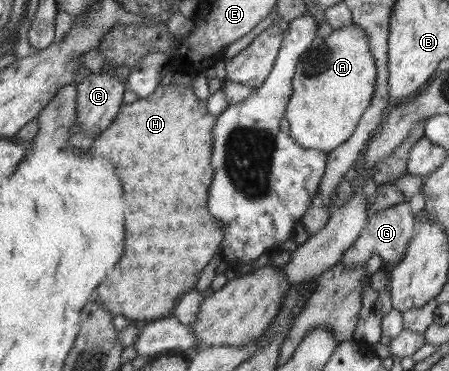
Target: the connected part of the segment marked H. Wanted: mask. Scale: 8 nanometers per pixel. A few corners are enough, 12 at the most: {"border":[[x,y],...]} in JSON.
{"border":[[185,78],[94,138],[127,199],[99,301],[169,317],[221,249],[216,118]]}

